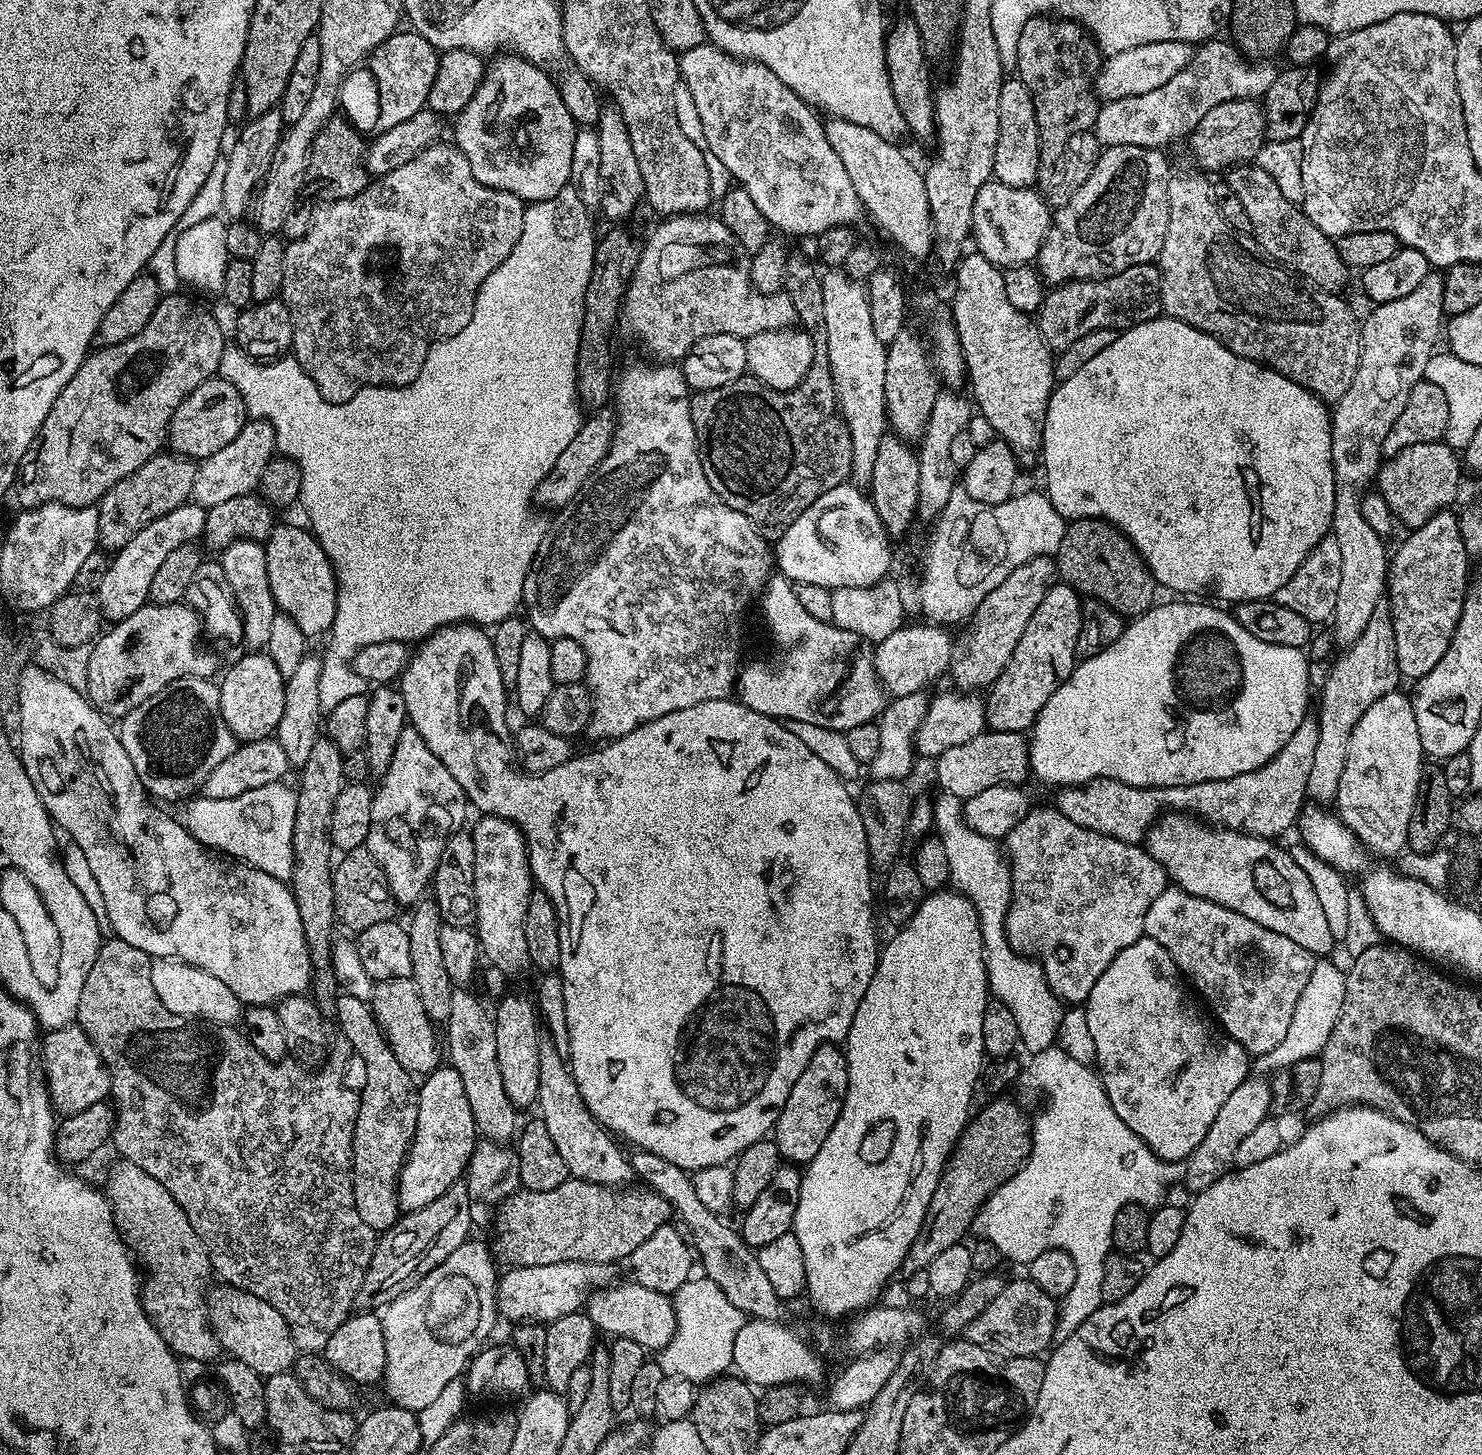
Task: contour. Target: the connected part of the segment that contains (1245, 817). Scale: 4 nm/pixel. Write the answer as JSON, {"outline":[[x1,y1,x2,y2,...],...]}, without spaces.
{"outline":[[1305,718,1283,750,1258,770,1238,774,1229,780,1189,784,1179,789,1178,796,1188,807,1214,816,1219,825,1253,836,1280,838,1276,836,1290,831,1291,828,1293,831,1306,807,1310,766,1314,766,1319,733,1319,723,1315,719]]}

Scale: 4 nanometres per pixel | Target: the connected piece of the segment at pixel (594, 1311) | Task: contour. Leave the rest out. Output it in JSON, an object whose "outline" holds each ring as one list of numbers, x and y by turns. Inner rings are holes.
{"outline":[[629,1282,613,1283,603,1290,591,1293,586,1304,590,1319,596,1323,601,1333,613,1332,616,1338,630,1338,638,1342,645,1350,659,1350,667,1346,675,1336,676,1316,673,1308,673,1297,663,1292,646,1290,646,1286]]}

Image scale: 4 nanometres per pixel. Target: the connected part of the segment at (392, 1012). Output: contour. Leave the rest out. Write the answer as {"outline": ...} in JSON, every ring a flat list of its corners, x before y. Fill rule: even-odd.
{"outline":[[390,978,377,980,372,985,372,1012,380,1023,389,1046,394,1050,394,1058,402,1062,407,1072,427,1074,442,1064,442,1040,436,1037,437,1025,426,1012,422,998,418,996,418,986,414,986,411,978]]}

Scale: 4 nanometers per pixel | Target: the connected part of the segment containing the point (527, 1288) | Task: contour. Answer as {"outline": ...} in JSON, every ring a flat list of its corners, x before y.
{"outline":[[554,1262,550,1266,509,1267,509,1272,498,1280,498,1312,512,1322,551,1322,585,1307,593,1286,608,1286,617,1279,616,1268,611,1264,587,1264,586,1262]]}

